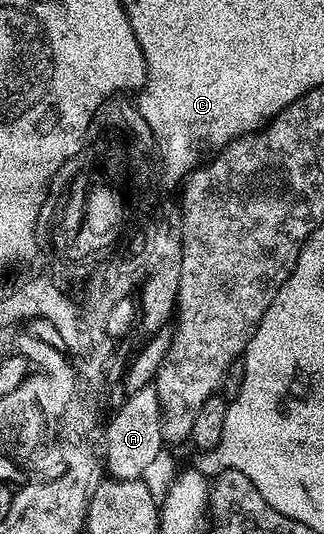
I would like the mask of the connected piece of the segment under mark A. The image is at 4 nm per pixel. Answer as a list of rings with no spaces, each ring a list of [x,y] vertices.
[[[146,384],[146,386],[140,387],[139,390],[131,396],[131,398],[129,395],[129,397],[127,397],[125,401],[123,401],[122,405],[119,406],[117,410],[113,411],[111,418],[114,419],[112,419],[111,422],[108,423],[106,426],[106,462],[104,458],[105,469],[107,466],[107,468],[110,469],[109,473],[115,478],[141,479],[142,473],[144,472],[144,468],[147,467],[147,465],[151,463],[151,461],[155,459],[157,455],[159,455],[162,449],[164,449],[164,439],[162,436],[162,409],[160,408],[160,400],[158,399],[158,394],[154,391],[153,385]]]

